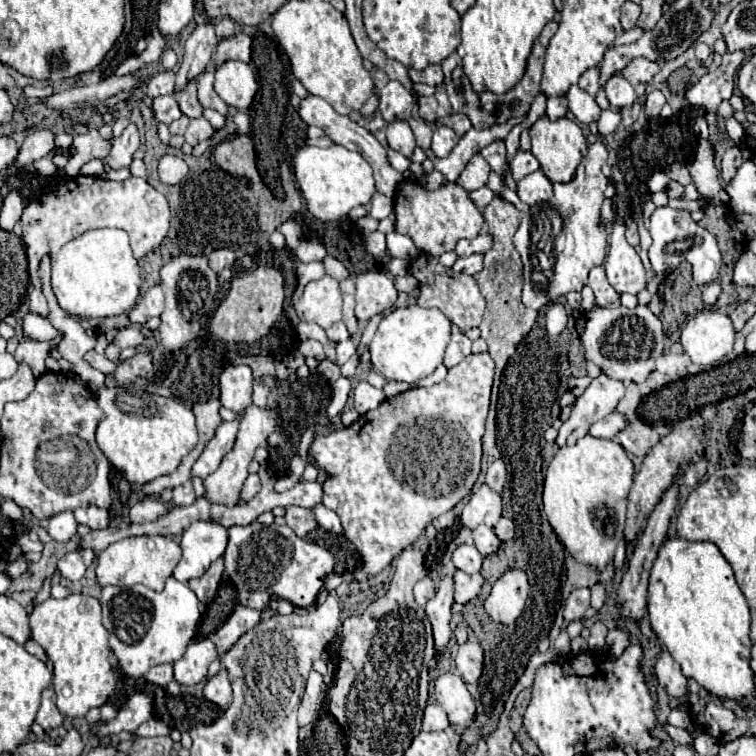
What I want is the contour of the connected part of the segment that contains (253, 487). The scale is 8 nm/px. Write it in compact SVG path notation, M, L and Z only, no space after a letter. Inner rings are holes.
M249 475L249 477L247 477L247 481L245 481L245 485L243 485L241 499L243 499L243 501L249 501L249 499L253 499L253 497L259 493L259 489L261 489L259 477L257 477L257 475Z

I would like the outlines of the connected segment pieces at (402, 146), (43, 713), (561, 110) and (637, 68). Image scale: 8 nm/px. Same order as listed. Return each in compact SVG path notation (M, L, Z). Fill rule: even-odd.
M393 121L393 123L389 123L385 133L387 133L387 143L389 143L391 149L403 153L405 157L413 155L415 137L413 137L413 131L411 131L407 121Z
M47 687L43 691L43 699L41 699L41 707L37 711L37 717L35 721L43 727L43 729L55 729L55 727L61 727L63 725L63 717L61 713L57 711L55 707L55 695L53 695L53 689Z
M551 97L547 99L547 117L551 121L557 121L567 115L567 99L565 97Z
M635 59L635 61L631 61L631 63L621 71L621 75L623 75L631 85L637 85L637 83L649 83L657 71L659 71L659 65L657 65L655 61Z

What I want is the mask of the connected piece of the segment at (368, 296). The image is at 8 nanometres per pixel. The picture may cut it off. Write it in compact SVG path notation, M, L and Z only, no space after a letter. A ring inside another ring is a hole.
M367 271L355 277L357 281L357 307L355 315L367 323L375 313L389 309L397 299L397 289L385 271Z

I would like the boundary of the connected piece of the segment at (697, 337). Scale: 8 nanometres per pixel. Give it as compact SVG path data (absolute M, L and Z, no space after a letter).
M705 309L697 313L681 329L679 343L689 359L697 365L717 365L733 349L733 325L731 319L717 309Z

